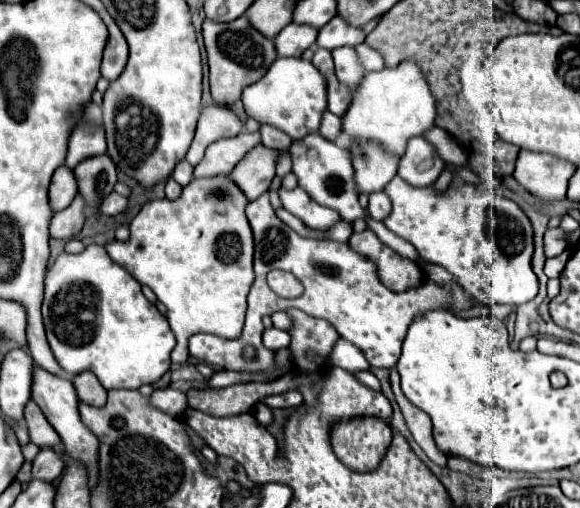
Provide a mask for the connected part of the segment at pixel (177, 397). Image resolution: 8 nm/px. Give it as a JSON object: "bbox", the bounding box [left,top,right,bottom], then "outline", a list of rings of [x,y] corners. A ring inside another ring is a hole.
{"bbox":[150,388,188,416],"outline":[[[164,388],[164,390],[154,390],[150,396],[150,404],[164,410],[166,414],[180,416],[188,408],[186,404],[186,394],[174,388]]]}

